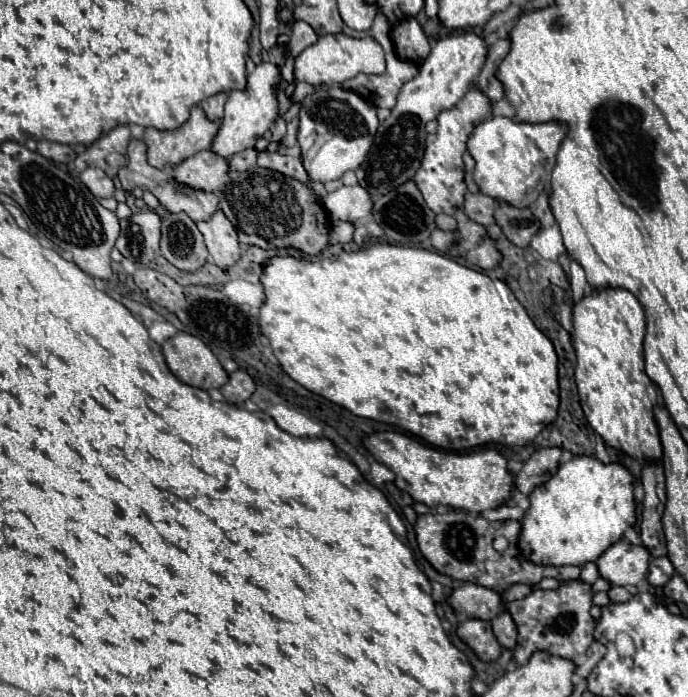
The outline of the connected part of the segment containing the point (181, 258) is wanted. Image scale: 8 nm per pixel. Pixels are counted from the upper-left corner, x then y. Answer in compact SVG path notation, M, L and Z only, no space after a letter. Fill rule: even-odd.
M185 213L165 215L161 225L161 255L187 273L195 273L207 263L203 237Z

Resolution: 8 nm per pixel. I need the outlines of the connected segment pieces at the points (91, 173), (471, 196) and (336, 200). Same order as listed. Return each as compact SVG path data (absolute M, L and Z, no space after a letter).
M89 167L81 173L81 181L83 185L97 197L97 199L105 199L105 197L113 197L115 187L113 181L105 175L103 169L97 167Z
M465 193L465 205L463 211L465 215L479 223L479 225L491 225L493 223L493 205L495 199L483 195L483 193Z
M339 187L333 193L327 193L321 199L325 211L329 213L331 221L355 221L361 217L369 217L371 215L371 197L369 193L359 187Z

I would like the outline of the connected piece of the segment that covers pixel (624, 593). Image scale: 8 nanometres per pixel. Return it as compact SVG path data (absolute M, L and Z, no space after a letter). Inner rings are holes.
M611 587L609 591L607 591L607 595L609 595L609 599L611 599L611 603L621 603L628 601L631 599L632 594L625 587Z

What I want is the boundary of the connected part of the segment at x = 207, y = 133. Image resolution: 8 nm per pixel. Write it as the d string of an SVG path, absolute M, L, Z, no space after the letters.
M199 107L191 109L191 117L185 125L173 131L145 129L143 143L147 145L149 165L171 171L183 159L205 151L217 133L217 123L209 121Z

